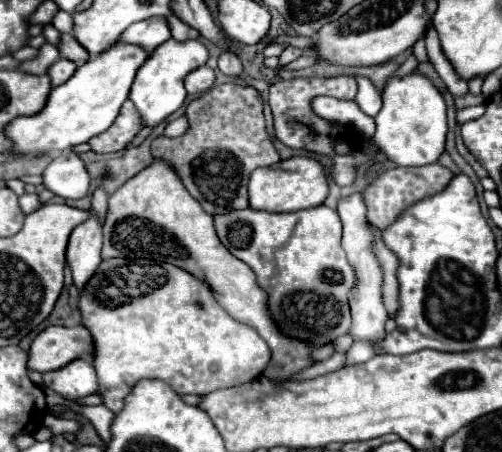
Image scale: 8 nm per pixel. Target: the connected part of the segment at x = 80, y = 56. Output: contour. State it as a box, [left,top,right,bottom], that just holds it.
[59,33,89,63]

